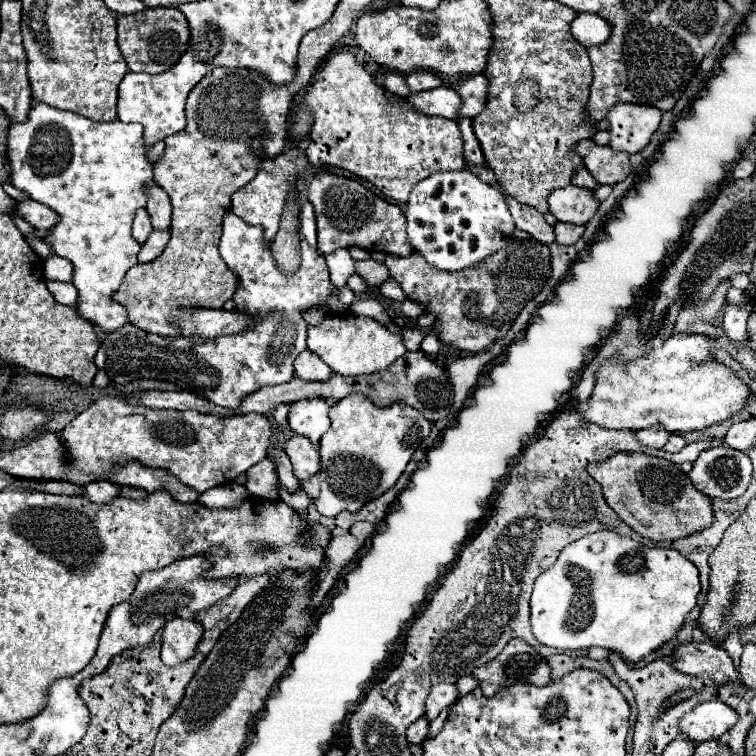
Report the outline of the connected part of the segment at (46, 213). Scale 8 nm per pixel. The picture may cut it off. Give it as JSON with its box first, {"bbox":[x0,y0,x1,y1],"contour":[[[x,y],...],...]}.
{"bbox":[16,200,58,230],"contour":[[[22,200],[16,204],[16,214],[20,214],[24,220],[28,220],[38,230],[50,230],[54,224],[58,224],[58,214],[52,208],[46,208],[40,202],[34,200]]]}

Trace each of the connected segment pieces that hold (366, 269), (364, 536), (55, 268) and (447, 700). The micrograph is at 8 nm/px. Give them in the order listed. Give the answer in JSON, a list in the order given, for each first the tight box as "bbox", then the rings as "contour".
[{"bbox":[356,260,388,286],"contour":[[[356,260],[356,274],[364,278],[370,286],[380,286],[388,278],[388,268],[384,264],[378,264],[374,260]]]},{"bbox":[350,522,374,542],"contour":[[[356,522],[352,528],[350,528],[350,534],[358,538],[358,542],[366,542],[372,534],[374,534],[374,524],[370,522]]]},{"bbox":[44,256,72,282],"contour":[[[52,256],[44,262],[44,276],[48,280],[72,282],[72,264],[70,260],[62,260],[60,256]]]},{"bbox":[424,682,456,722],"contour":[[[442,682],[442,684],[432,686],[432,690],[430,690],[428,698],[426,698],[426,714],[424,714],[424,718],[428,722],[432,722],[446,706],[452,706],[452,702],[456,700],[454,696],[456,696],[454,684]]]}]

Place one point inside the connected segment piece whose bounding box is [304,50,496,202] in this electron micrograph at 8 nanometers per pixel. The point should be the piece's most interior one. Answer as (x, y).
(358, 126)

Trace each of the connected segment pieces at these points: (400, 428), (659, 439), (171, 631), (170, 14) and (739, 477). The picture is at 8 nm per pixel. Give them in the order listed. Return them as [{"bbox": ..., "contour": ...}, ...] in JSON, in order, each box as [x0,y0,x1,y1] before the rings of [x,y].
[{"bbox":[316,394,432,516],"contour":[[[358,394],[346,396],[340,402],[336,402],[330,408],[328,418],[332,420],[332,428],[320,440],[322,468],[320,468],[320,496],[316,500],[316,508],[322,516],[336,516],[342,510],[358,512],[366,502],[376,500],[388,488],[392,488],[398,482],[400,474],[406,470],[406,464],[410,462],[412,454],[430,434],[432,426],[416,408],[410,408],[408,404],[394,402],[386,408],[378,408],[372,400],[366,400],[366,396]]]},{"bbox":[634,426,670,450],"contour":[[[652,426],[652,428],[646,428],[646,430],[638,430],[634,436],[636,436],[636,440],[638,440],[642,446],[660,450],[660,448],[666,444],[670,432],[666,432],[662,426]]]},{"bbox":[162,616,204,666],"contour":[[[176,616],[174,620],[166,620],[162,630],[162,662],[166,666],[174,666],[194,656],[202,632],[204,628],[196,620],[182,620]]]},{"bbox":[118,8,190,72],"contour":[[[146,8],[136,14],[118,16],[118,46],[132,72],[166,72],[184,54],[188,36],[190,36],[190,30],[188,30],[186,16],[178,8]]]},{"bbox":[690,446,752,500],"contour":[[[718,446],[704,450],[690,470],[692,484],[710,498],[732,500],[746,492],[750,484],[752,462],[734,448]]]}]

